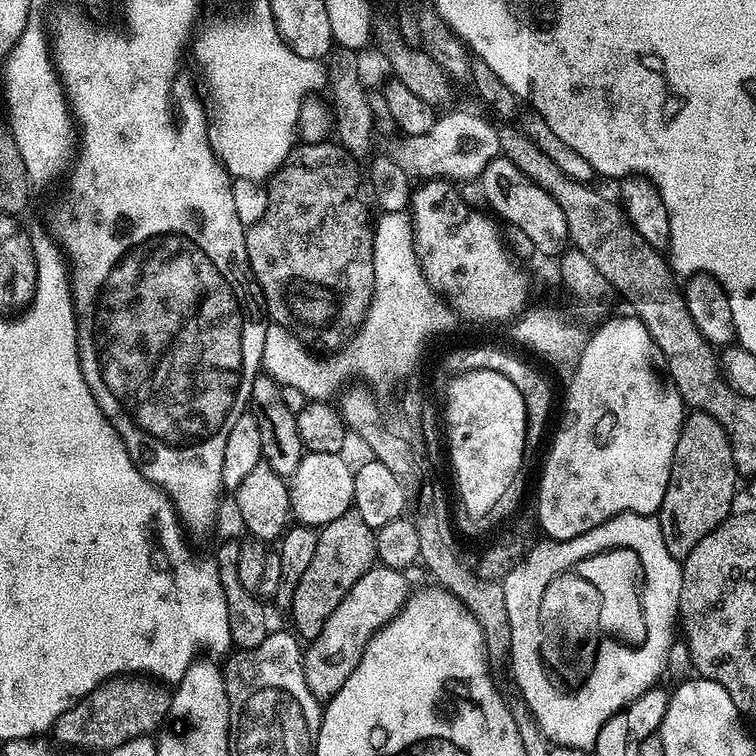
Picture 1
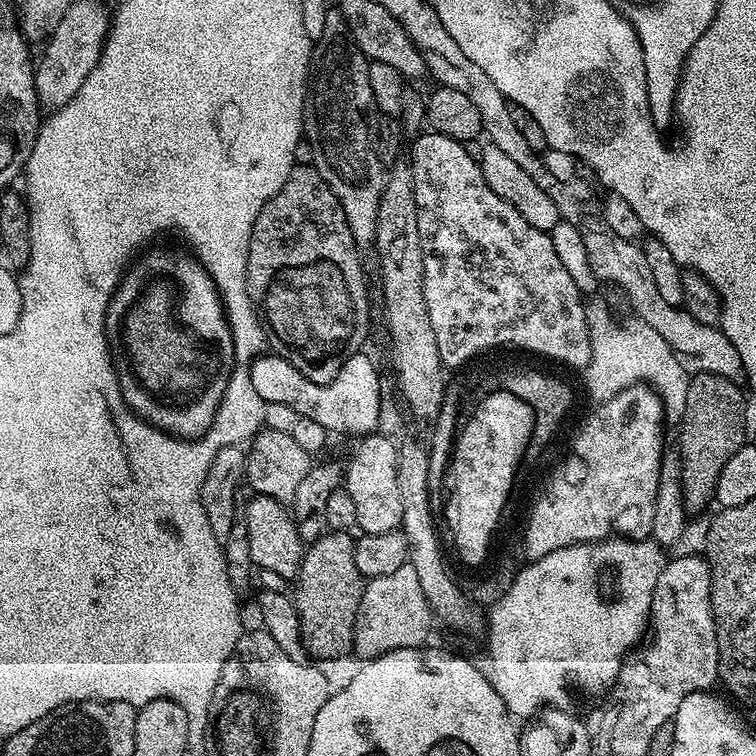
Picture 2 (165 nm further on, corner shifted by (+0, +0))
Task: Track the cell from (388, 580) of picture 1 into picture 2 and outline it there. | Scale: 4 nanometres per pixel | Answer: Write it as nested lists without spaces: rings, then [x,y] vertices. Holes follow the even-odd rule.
[[[403,564],[394,574],[382,574],[382,578],[368,580],[364,586],[360,613],[356,619],[356,634],[352,647],[355,655],[371,658],[385,656],[387,652],[403,648],[418,648],[432,632],[434,617],[432,607],[422,594],[418,573],[412,564]]]

